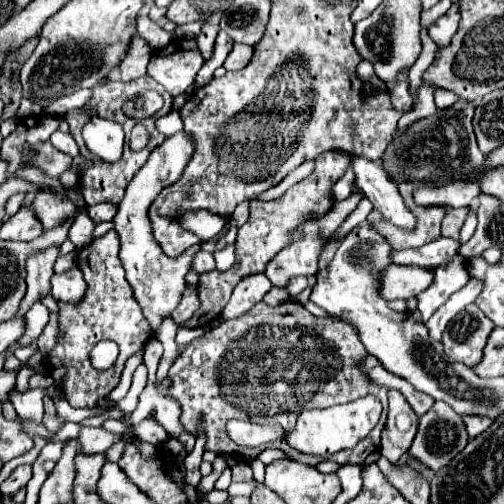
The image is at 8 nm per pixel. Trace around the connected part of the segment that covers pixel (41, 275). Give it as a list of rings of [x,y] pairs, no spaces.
[[[49,247],[41,253],[35,253],[27,259],[27,293],[19,305],[19,313],[15,317],[25,317],[25,313],[31,309],[33,303],[41,301],[45,295],[49,295],[51,285],[49,279],[53,275],[53,263],[57,259],[59,247]]]

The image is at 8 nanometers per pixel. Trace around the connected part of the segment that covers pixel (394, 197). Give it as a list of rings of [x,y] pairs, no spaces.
[[[353,155],[351,167],[355,173],[355,185],[373,203],[377,213],[381,213],[387,221],[395,223],[401,229],[409,231],[415,227],[415,217],[405,207],[403,197],[397,191],[397,185],[387,177],[387,173],[375,161]]]

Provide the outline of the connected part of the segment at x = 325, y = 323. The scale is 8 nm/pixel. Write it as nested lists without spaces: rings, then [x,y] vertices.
[[[295,301],[277,307],[257,303],[247,315],[225,321],[189,343],[185,353],[169,369],[171,385],[167,397],[179,403],[179,421],[187,433],[197,435],[197,427],[203,427],[207,439],[205,451],[241,453],[245,461],[251,461],[265,445],[247,451],[235,445],[225,433],[229,419],[247,419],[259,425],[275,421],[285,427],[285,433],[291,433],[303,409],[343,405],[371,393],[383,403],[383,415],[377,427],[355,449],[327,457],[339,465],[363,465],[379,449],[379,435],[387,419],[387,389],[369,383],[357,371],[355,363],[365,355],[367,349],[363,349],[359,335],[343,321],[313,317]]]

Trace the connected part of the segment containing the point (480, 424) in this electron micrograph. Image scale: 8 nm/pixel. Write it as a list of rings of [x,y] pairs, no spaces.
[[[463,417],[463,421],[465,421],[471,437],[477,437],[479,433],[483,433],[493,423],[491,419],[485,419],[485,417]]]

